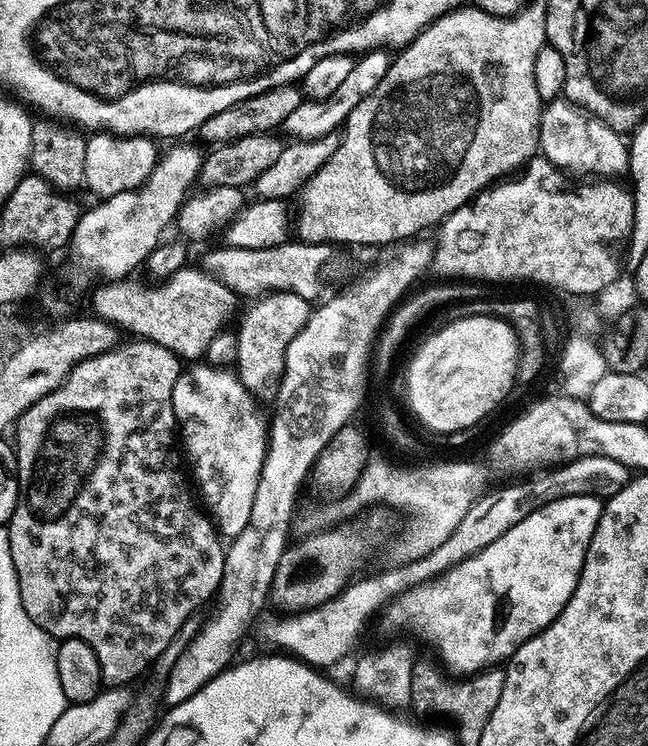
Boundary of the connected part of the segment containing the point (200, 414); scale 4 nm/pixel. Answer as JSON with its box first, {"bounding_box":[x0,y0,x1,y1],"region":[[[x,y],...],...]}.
{"bounding_box":[172,362,269,538],"region":[[[196,362],[185,367],[181,371],[178,382],[174,382],[172,391],[172,405],[178,421],[178,432],[182,437],[182,448],[186,453],[187,463],[188,460],[192,463],[191,475],[194,477],[195,487],[202,497],[203,507],[215,531],[224,538],[236,537],[245,529],[246,522],[249,521],[254,490],[258,487],[264,454],[268,449],[269,433],[266,431],[266,420],[265,417],[264,420],[260,417],[254,396],[242,384],[235,371],[213,368],[207,362]]]}

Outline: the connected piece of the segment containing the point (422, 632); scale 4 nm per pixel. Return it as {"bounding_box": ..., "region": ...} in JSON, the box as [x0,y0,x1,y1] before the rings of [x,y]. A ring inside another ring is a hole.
{"bounding_box":[386,496,602,678],"region":[[[574,496],[558,498],[534,510],[480,552],[393,599],[386,608],[389,626],[396,632],[413,632],[425,640],[436,651],[439,663],[460,678],[491,669],[500,664],[499,660],[507,661],[531,636],[554,623],[566,602],[570,602],[602,508],[601,497]]]}

